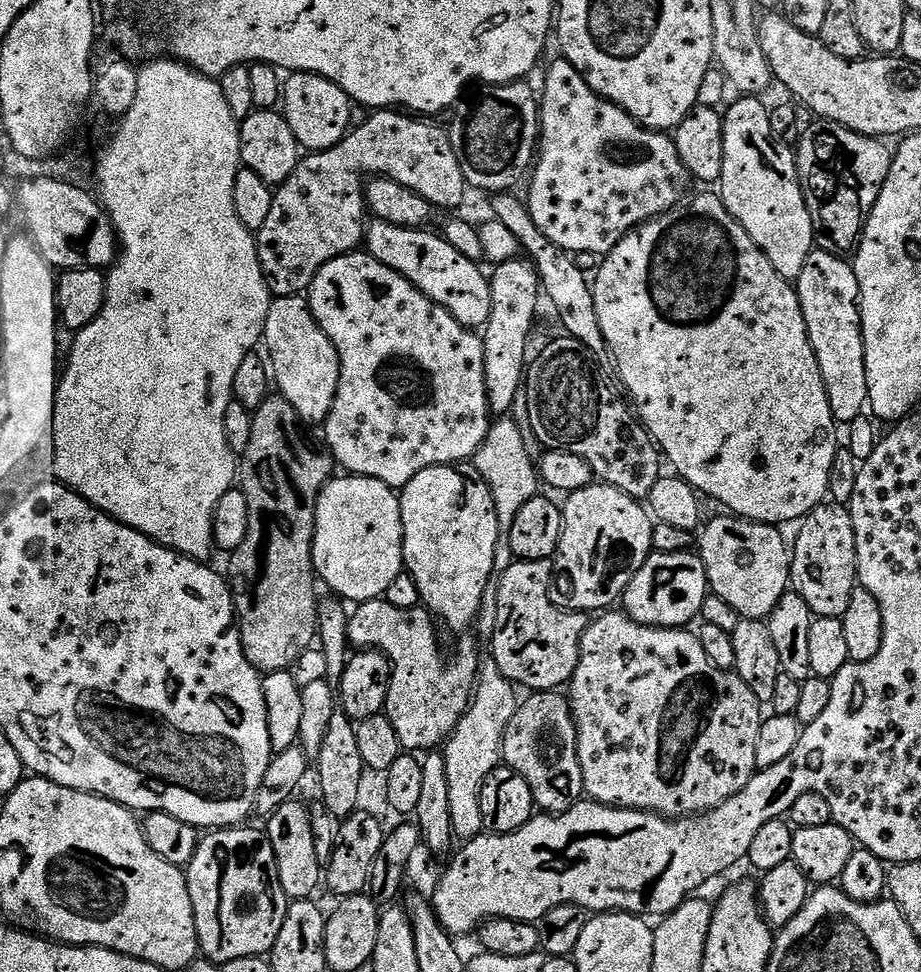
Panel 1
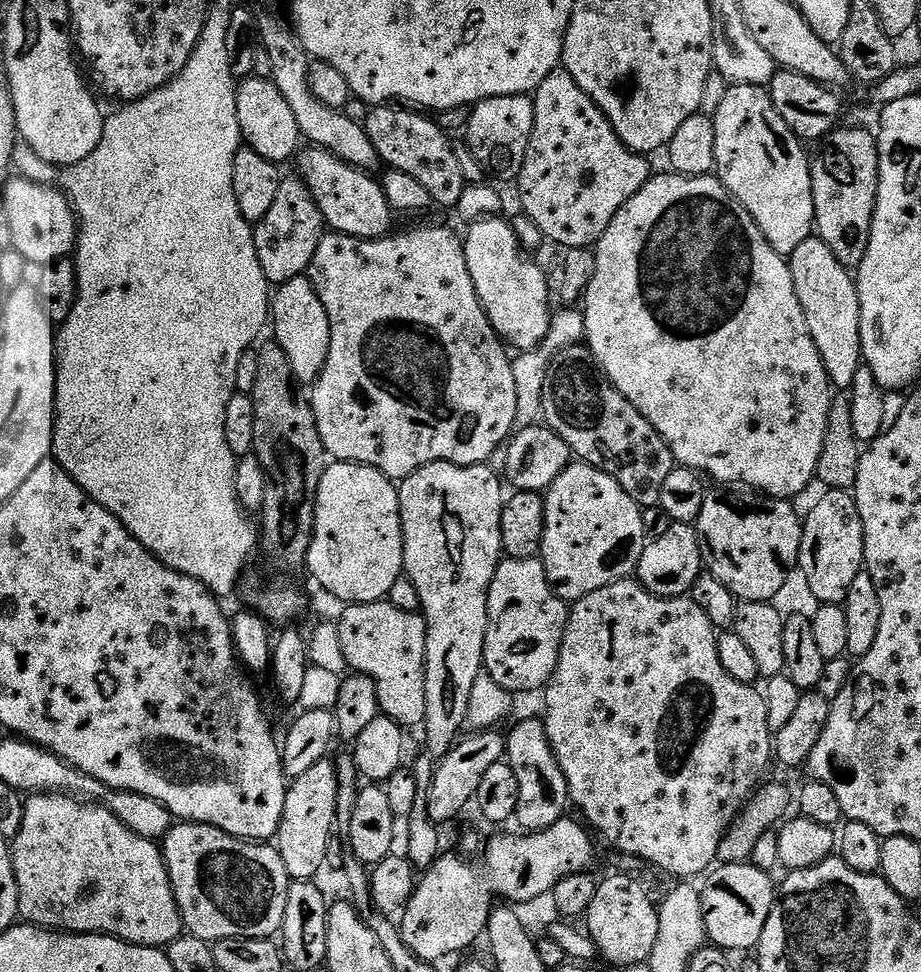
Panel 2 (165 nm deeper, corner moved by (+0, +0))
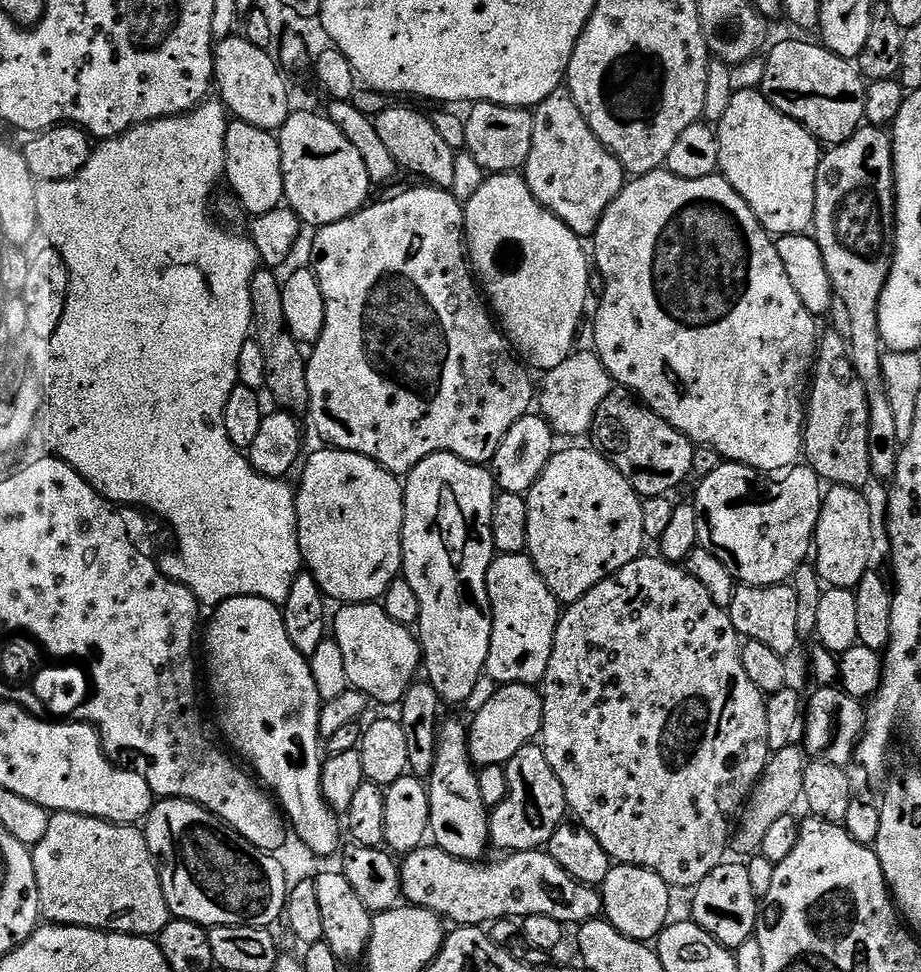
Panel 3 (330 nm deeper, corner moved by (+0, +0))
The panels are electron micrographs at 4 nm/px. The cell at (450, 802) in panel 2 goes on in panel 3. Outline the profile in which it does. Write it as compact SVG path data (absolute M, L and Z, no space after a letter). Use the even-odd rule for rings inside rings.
M502 684L494 698L471 717L468 729L468 756L473 765L485 768L495 764L504 766L518 750L539 737L542 726L543 695L531 684Z

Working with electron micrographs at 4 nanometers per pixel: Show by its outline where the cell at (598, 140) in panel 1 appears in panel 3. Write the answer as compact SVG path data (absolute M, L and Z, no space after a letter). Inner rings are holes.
M566 90L550 94L550 98L537 104L532 112L534 122L534 142L530 142L530 158L525 162L522 175L524 181L530 186L530 194L550 214L557 216L574 234L581 238L595 237L596 228L600 225L600 219L606 214L606 210L618 198L626 183L624 167L618 162L618 158L609 148L599 140L590 130L586 118L578 110L574 98Z

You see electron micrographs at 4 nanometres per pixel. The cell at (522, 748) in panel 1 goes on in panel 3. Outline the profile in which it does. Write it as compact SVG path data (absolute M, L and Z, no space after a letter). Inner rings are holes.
M539 743L527 744L506 765L508 793L498 807L491 809L488 817L488 838L493 845L505 848L505 853L534 852L543 849L548 839L565 823L569 815L566 794L558 774L550 770L546 754Z

